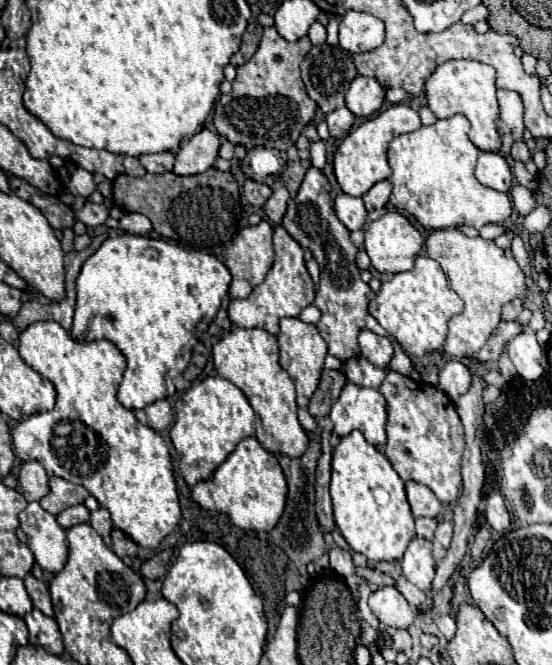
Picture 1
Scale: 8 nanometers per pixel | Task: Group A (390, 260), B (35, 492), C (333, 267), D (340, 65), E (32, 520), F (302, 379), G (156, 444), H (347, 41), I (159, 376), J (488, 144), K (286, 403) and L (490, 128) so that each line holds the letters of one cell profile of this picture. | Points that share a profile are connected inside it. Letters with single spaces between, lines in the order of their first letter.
A
B
C
D
E
F
G
H
I
J L
K

